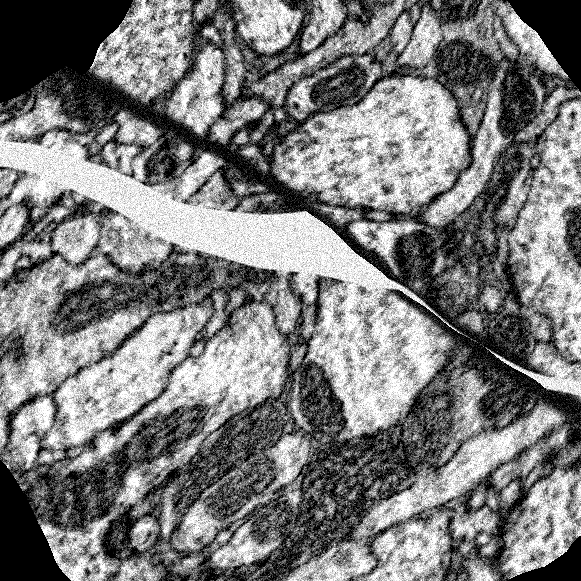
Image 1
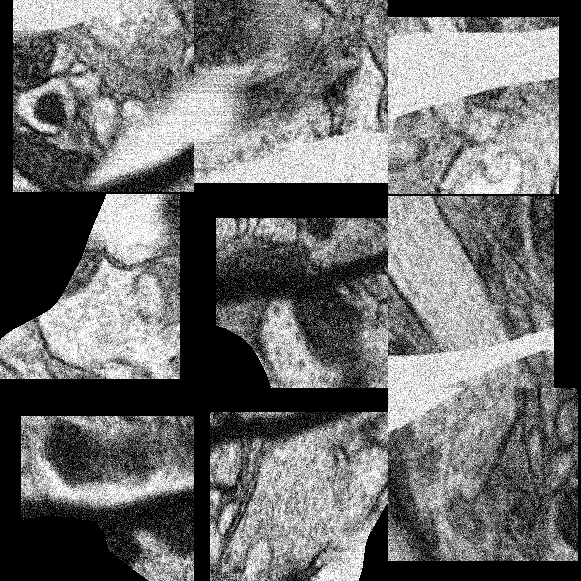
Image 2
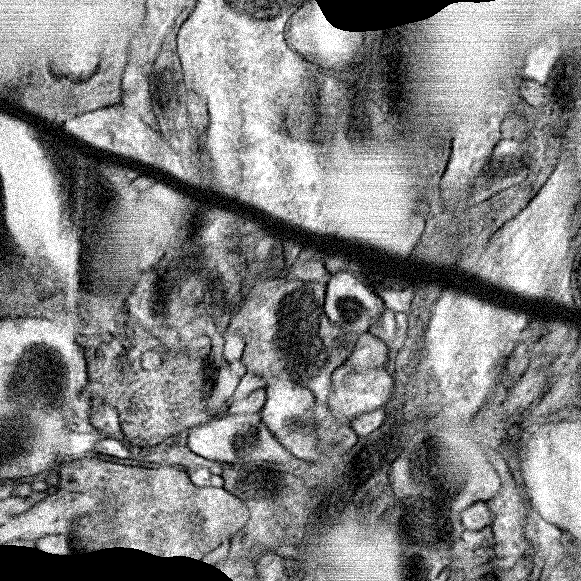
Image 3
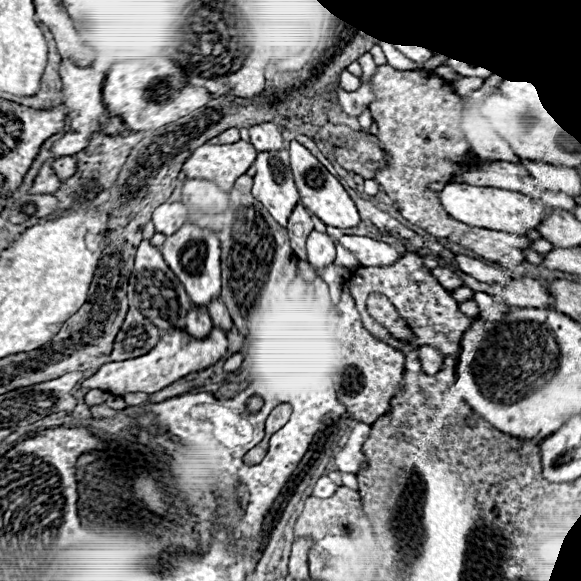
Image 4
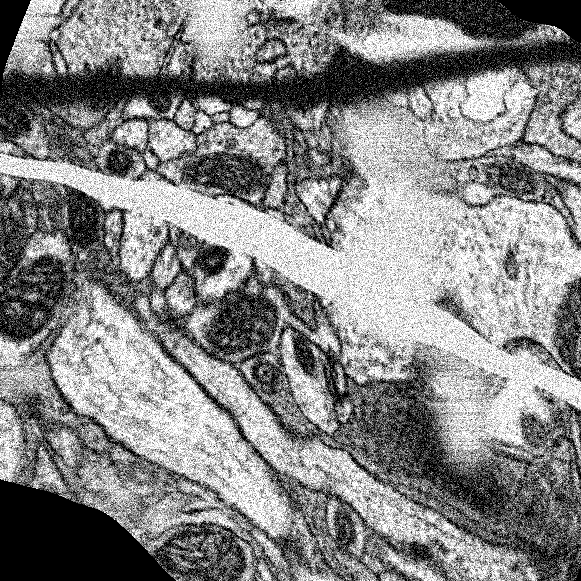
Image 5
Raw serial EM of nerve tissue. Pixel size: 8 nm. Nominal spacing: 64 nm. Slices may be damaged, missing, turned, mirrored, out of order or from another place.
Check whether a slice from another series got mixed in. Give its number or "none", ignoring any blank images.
1

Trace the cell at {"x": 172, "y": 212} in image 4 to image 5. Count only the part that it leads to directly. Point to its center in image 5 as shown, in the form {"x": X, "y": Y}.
{"x": 181, "y": 298}

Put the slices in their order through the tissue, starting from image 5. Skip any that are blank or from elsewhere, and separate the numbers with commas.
5, 3, 2, 4

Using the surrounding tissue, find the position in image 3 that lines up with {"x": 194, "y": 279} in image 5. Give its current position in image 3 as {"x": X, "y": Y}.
{"x": 369, "y": 316}

